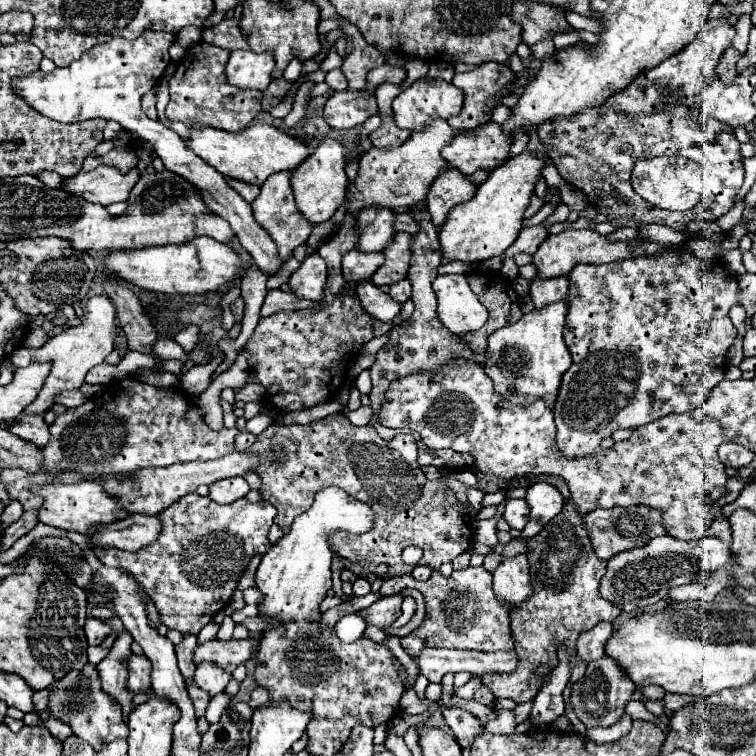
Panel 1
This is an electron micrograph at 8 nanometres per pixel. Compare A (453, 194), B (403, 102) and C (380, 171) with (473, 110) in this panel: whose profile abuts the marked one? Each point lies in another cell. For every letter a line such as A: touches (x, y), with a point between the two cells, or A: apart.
A: apart
B: touches (463, 100)
C: touches (454, 126)

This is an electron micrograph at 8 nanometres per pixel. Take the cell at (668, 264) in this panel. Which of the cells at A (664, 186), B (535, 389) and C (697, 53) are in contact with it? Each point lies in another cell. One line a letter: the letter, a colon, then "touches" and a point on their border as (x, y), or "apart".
A: apart
B: touches (569, 353)
C: touches (708, 221)

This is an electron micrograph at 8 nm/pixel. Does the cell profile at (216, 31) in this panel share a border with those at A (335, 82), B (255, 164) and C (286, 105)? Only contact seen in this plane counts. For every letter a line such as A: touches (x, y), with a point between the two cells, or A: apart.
A: apart
B: apart
C: apart

